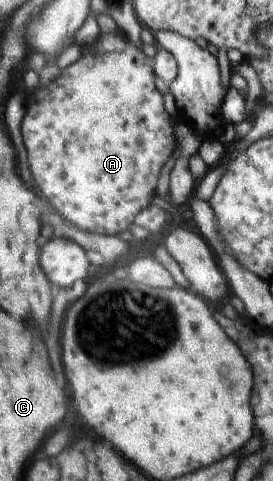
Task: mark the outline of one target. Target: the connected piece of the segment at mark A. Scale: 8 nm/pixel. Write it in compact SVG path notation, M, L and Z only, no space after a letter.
M119 30L113 33L101 34L97 39L97 45L81 46L81 58L75 61L71 67L65 67L61 71L61 75L57 79L53 79L47 87L41 87L39 91L35 91L25 119L21 123L21 133L23 133L23 143L25 143L25 151L29 155L27 163L29 169L37 181L37 185L41 187L43 195L51 201L51 205L67 219L70 224L92 233L103 233L111 236L124 236L128 234L130 226L135 220L135 215L141 213L143 209L147 209L153 203L157 196L157 184L161 167L165 165L165 161L169 159L169 155L173 154L175 147L175 122L173 117L167 113L164 105L164 97L157 89L155 84L155 75L153 69L153 61L151 58L141 55L139 49L135 49L131 45L131 41L127 41Z

